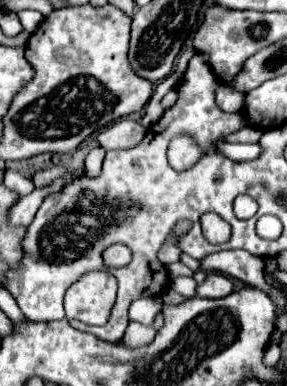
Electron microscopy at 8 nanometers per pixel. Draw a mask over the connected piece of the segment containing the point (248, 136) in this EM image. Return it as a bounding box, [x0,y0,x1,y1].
[225,126,261,144]

